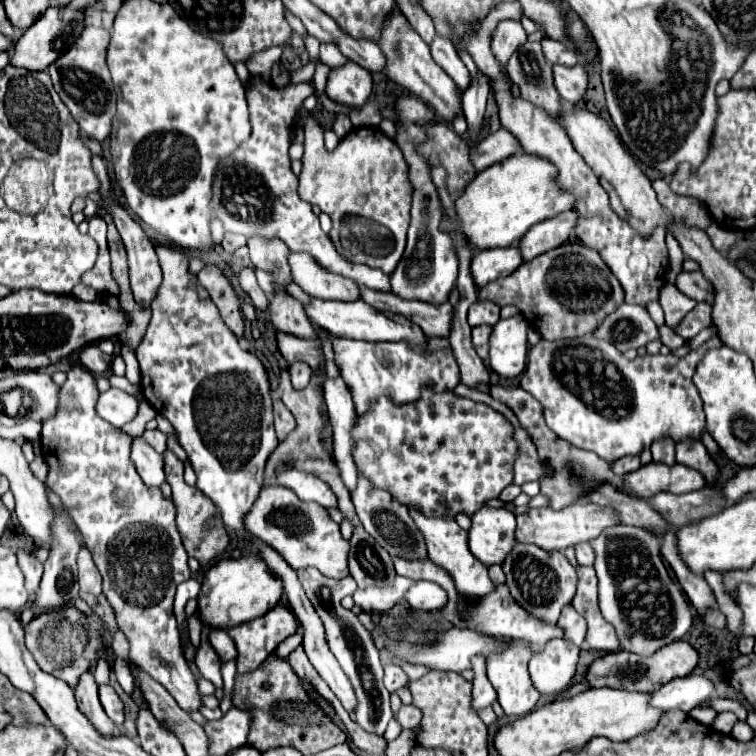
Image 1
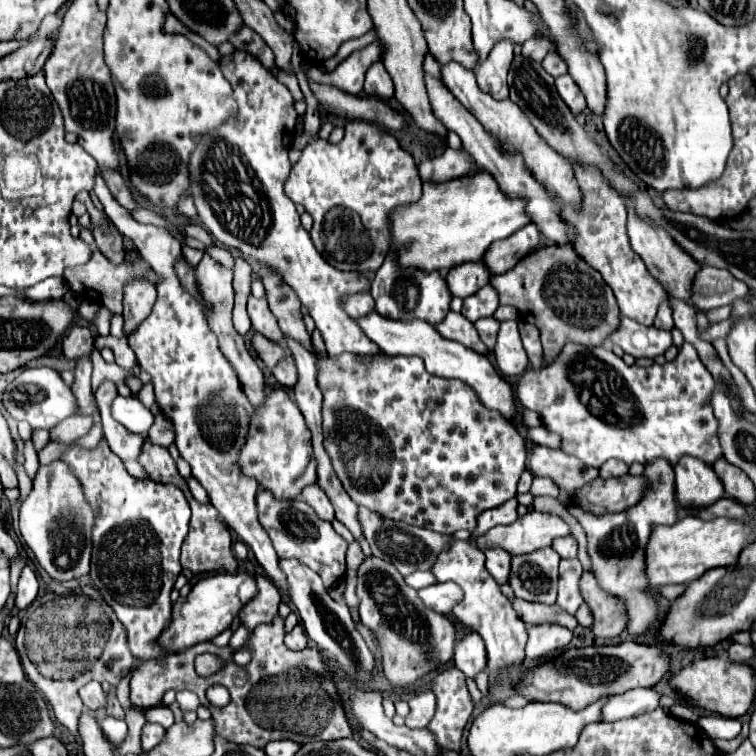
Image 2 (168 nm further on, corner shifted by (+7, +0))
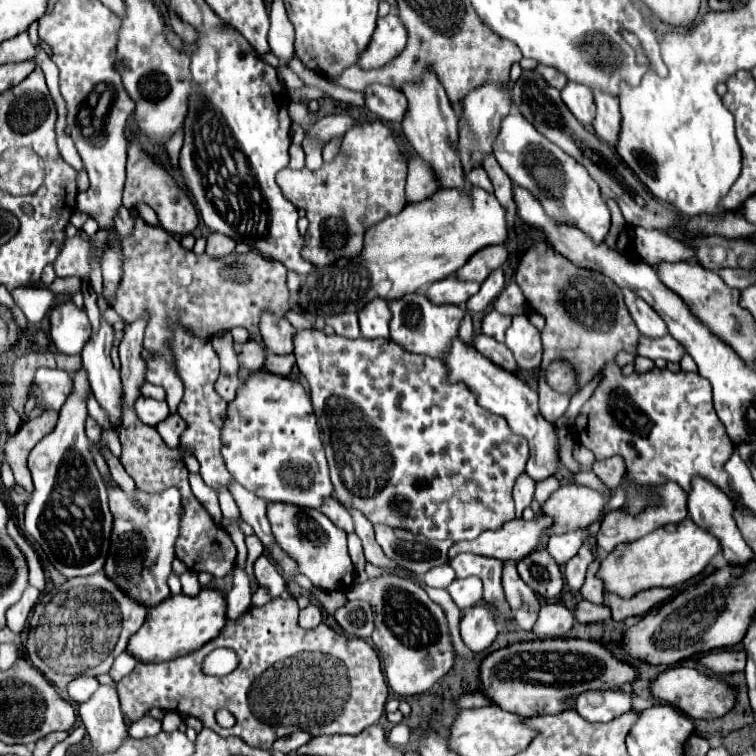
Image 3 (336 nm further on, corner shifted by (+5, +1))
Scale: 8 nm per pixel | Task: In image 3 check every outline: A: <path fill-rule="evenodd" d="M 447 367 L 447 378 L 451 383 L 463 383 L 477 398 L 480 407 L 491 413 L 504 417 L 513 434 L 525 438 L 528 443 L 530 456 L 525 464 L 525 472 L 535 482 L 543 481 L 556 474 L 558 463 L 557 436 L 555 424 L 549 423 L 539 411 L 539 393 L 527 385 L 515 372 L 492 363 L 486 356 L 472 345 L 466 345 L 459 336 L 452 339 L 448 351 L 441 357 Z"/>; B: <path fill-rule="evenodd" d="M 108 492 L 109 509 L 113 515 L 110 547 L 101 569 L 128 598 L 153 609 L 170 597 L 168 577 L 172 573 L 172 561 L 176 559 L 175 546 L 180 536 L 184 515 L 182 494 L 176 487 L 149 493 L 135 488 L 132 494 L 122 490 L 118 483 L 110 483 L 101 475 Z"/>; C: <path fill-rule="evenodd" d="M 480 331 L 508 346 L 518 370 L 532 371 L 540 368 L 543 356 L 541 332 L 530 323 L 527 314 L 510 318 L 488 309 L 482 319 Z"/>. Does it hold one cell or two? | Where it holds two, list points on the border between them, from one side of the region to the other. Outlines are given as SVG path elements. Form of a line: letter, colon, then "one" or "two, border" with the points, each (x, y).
A: one
B: one
C: two, border (511, 318), (510, 324), (504, 332), (504, 341)

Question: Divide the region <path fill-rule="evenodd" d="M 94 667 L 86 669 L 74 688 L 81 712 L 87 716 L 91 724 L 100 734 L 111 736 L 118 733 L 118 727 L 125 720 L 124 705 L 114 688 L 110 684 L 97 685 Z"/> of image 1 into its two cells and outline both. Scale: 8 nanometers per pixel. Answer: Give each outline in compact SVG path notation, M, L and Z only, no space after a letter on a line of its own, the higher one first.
M91 667L82 673L77 686L74 688L74 695L81 712L87 716L97 731L105 736L111 736L118 733L118 727L115 727L114 722L109 719L102 708L99 698L100 686L95 682L93 669L94 667Z
M110 684L100 685L99 698L106 715L114 722L115 727L121 727L125 720L124 705Z

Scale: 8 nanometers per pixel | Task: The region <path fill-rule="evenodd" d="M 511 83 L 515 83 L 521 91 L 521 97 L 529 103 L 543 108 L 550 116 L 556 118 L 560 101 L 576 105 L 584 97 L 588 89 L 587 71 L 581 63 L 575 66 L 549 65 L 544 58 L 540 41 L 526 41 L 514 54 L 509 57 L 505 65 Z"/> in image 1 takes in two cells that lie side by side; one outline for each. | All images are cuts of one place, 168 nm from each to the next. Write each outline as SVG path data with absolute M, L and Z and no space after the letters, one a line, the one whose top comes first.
M526 41L509 57L505 69L511 83L521 91L521 97L556 118L561 99L554 88L552 68L544 58L540 41Z
M581 63L575 66L550 65L554 88L564 103L576 105L584 97L588 89L587 71Z

